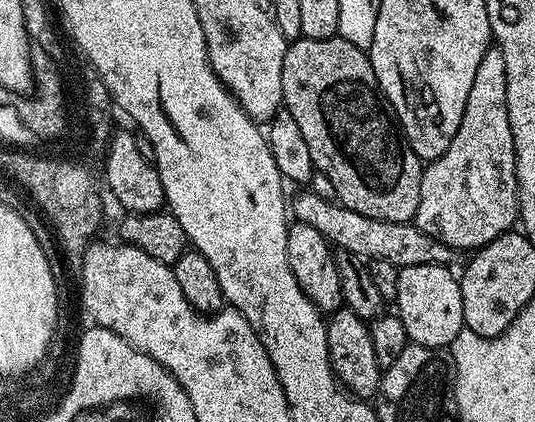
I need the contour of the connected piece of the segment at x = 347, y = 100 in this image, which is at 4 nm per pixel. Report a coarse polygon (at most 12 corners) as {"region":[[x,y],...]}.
{"region":[[289,42],[282,103],[341,205],[413,222],[424,162],[366,49]]}

